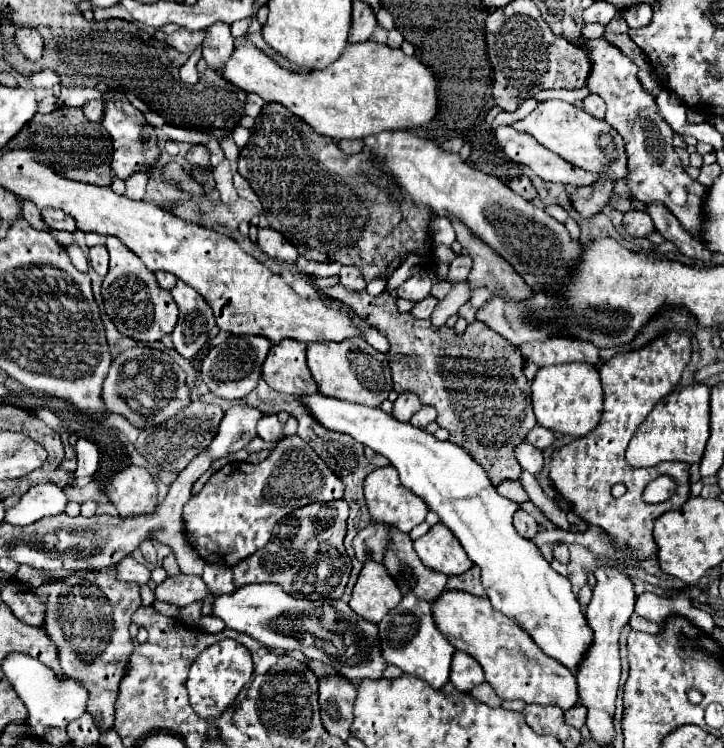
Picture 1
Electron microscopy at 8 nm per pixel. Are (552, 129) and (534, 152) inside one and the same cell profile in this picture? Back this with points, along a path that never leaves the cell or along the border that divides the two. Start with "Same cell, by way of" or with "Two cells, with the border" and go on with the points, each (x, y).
Two cells, with the border (525, 132), (534, 136), (545, 148), (549, 148), (551, 152), (558, 154), (569, 164), (592, 173), (598, 173)

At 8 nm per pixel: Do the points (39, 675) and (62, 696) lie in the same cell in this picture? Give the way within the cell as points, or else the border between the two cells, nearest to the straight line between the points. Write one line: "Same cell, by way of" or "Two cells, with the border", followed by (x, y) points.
Same cell, by way of (49, 686)

